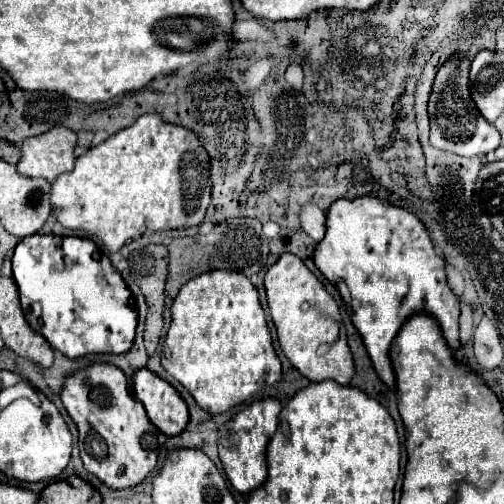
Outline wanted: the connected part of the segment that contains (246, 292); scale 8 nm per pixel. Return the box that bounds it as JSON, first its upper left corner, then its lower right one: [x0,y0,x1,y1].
[161,269,281,415]

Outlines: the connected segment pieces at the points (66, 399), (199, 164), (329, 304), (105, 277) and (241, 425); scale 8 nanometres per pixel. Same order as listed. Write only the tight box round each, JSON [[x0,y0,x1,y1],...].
[[61,363,165,489],[51,113,211,253],[265,253,355,385],[13,233,137,357],[219,397,281,493]]

